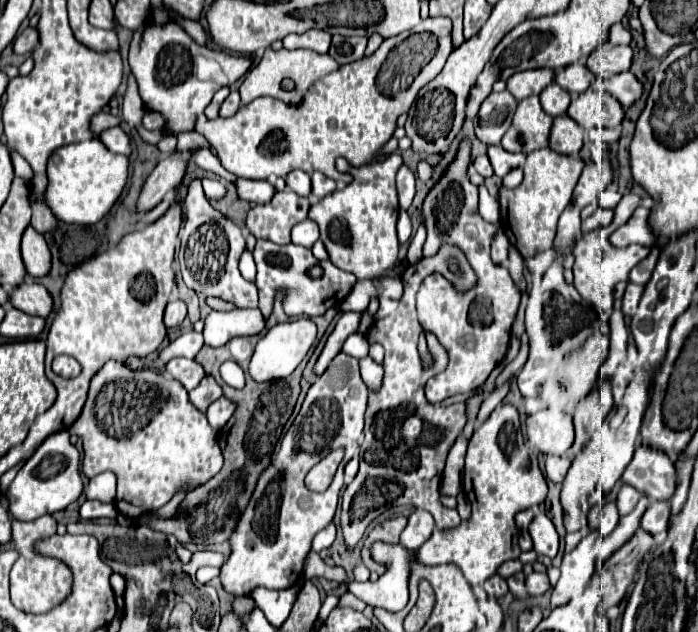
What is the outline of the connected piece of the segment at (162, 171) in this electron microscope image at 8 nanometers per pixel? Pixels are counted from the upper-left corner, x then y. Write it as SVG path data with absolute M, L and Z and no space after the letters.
M184 152L184 154L170 154L164 160L160 160L160 164L152 170L152 174L146 178L138 202L136 202L136 210L138 214L144 214L148 210L152 210L164 196L166 192L170 192L184 176L184 168L186 162L190 160L192 152Z

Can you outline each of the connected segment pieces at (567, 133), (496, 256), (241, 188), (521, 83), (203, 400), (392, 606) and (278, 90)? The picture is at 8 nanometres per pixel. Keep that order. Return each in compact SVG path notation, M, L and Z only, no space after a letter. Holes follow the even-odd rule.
M562 114L554 118L550 140L548 140L550 150L558 154L566 154L566 156L576 156L582 148L582 140L584 140L584 132L578 124L574 124L570 116Z
M498 232L496 240L492 244L492 260L494 260L494 264L504 264L508 260L508 248L510 248L508 238L504 236L504 232Z
M236 178L234 182L236 192L242 200L254 202L254 204L266 204L274 196L274 186L268 180L246 180L246 178Z
M540 68L540 70L526 70L512 74L506 80L506 90L516 98L522 100L530 94L540 94L550 82L554 80L554 70Z
M205 376L204 380L200 382L200 386L196 390L192 390L188 394L190 402L196 406L196 408L208 408L214 400L218 400L222 396L222 388L214 382L214 378Z
M376 542L372 556L376 562L388 564L388 570L376 582L348 582L346 588L370 606L378 606L388 612L400 612L408 602L410 554L402 550L400 544L388 546L384 542Z
M266 48L262 60L258 62L258 66L250 68L244 76L244 82L240 86L240 96L242 96L242 104L252 102L258 96L270 96L276 100L282 100L288 106L298 106L304 98L304 94L308 92L308 88L318 82L320 78L336 72L340 68L338 62L334 62L328 54L318 54L314 50L278 50L274 52L272 48ZM282 80L292 80L294 82L294 90L284 90L282 88Z

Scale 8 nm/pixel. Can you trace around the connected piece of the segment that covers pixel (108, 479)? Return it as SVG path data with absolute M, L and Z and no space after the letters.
M110 472L94 476L86 486L86 500L114 502L114 496L116 496L116 478Z

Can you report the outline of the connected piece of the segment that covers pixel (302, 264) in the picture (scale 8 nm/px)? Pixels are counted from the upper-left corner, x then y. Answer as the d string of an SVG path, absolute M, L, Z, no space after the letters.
M258 240L254 248L254 260L256 260L256 286L260 292L260 312L264 318L272 314L272 296L278 288L286 288L288 294L284 298L284 312L288 316L322 316L328 308L338 306L352 286L356 284L354 274L342 272L336 268L330 260L316 260L310 248L286 244L278 246L274 242Z

